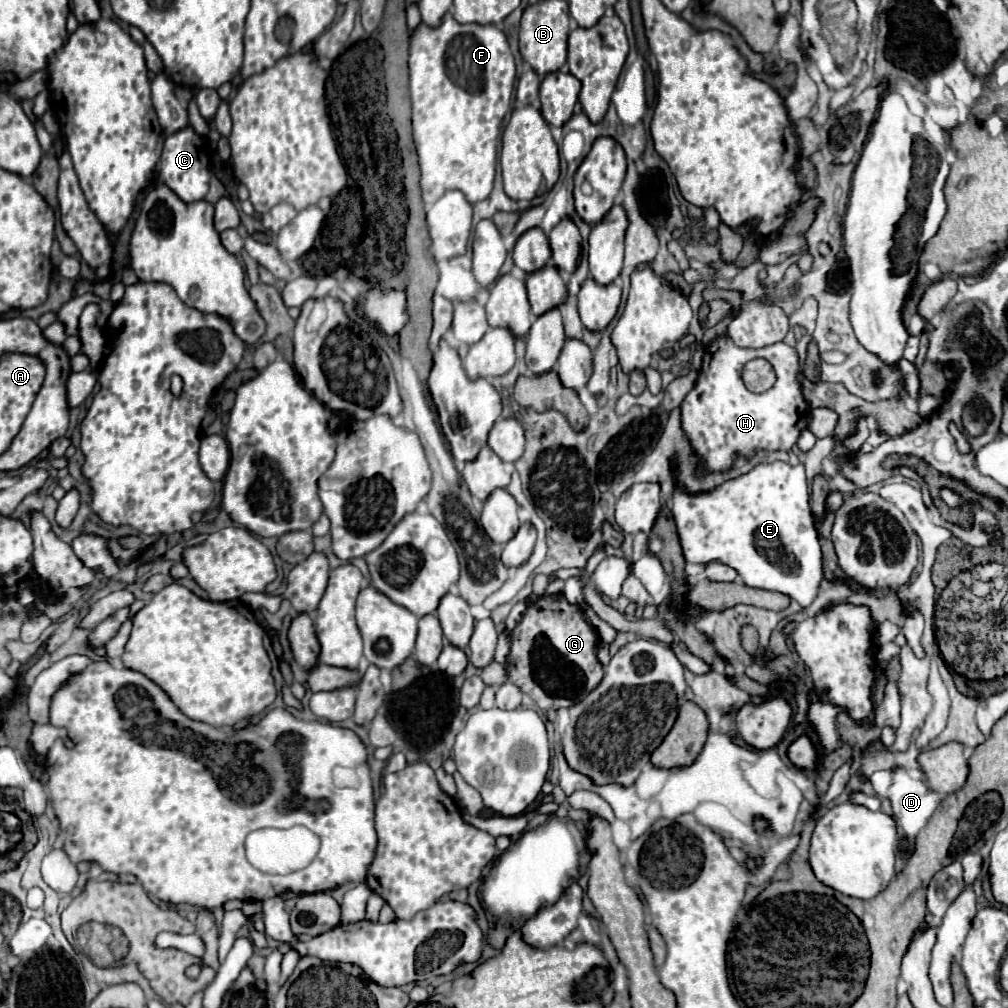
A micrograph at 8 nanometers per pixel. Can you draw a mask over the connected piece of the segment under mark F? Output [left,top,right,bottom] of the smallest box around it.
[409,12,515,209]

